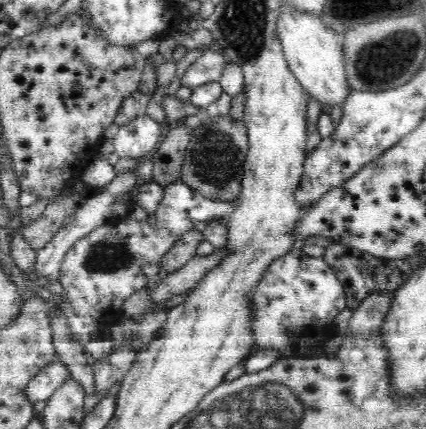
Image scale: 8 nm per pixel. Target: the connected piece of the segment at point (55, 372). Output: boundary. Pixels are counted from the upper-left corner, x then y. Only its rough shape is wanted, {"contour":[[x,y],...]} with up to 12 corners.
{"contour":[[57,356],[28,382],[34,405],[49,400],[69,379]]}

